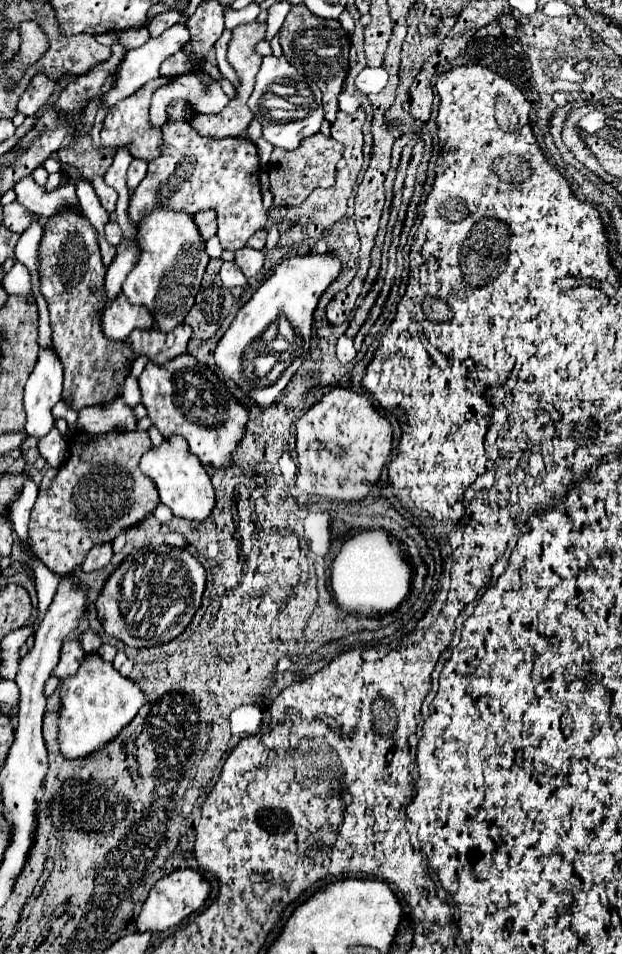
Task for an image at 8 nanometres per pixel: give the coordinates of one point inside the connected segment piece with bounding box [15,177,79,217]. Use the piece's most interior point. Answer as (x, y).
(40, 201)

